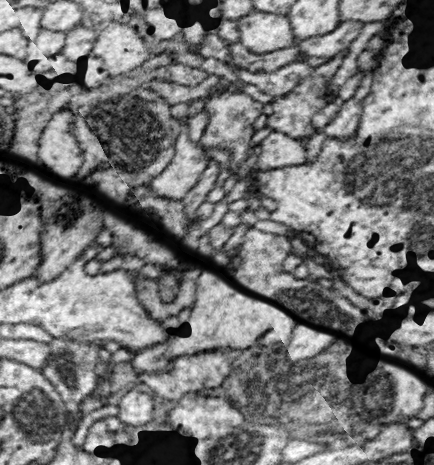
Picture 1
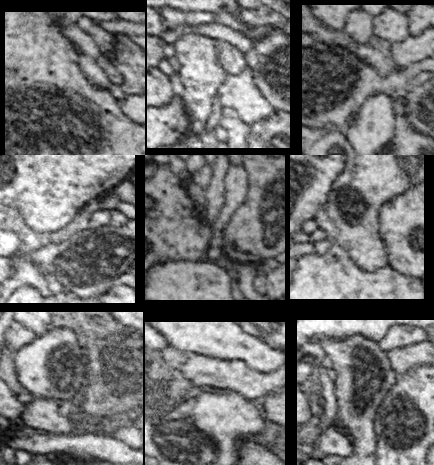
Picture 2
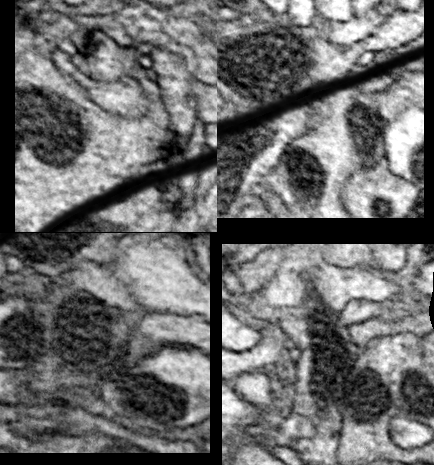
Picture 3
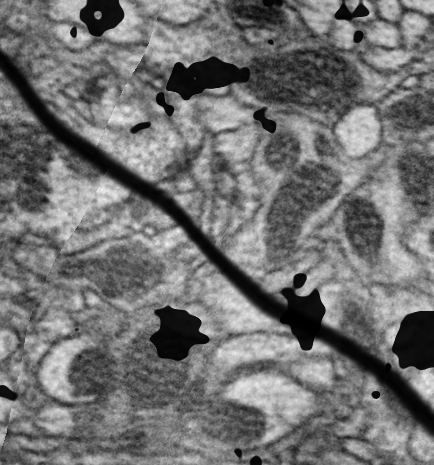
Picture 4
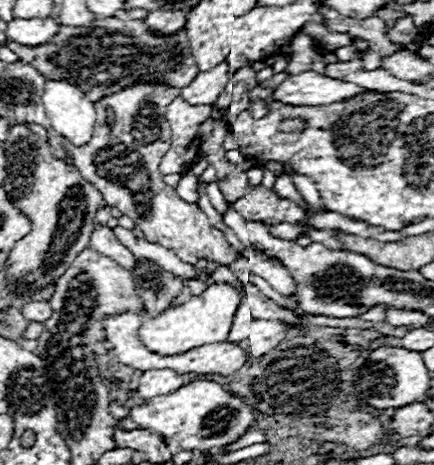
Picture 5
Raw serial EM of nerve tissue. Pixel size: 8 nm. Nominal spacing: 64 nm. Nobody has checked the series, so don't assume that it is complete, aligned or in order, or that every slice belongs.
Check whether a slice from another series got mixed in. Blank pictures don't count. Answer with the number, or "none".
none

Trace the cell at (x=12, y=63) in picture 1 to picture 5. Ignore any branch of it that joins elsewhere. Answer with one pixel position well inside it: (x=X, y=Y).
(x=30, y=33)

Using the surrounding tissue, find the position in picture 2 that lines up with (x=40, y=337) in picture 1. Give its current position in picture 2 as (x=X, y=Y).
(x=389, y=343)

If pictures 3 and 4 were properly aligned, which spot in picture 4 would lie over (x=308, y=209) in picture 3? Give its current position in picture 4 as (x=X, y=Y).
(x=367, y=253)

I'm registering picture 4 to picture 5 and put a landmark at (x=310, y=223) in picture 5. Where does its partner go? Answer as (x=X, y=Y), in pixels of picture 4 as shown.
(x=143, y=213)

